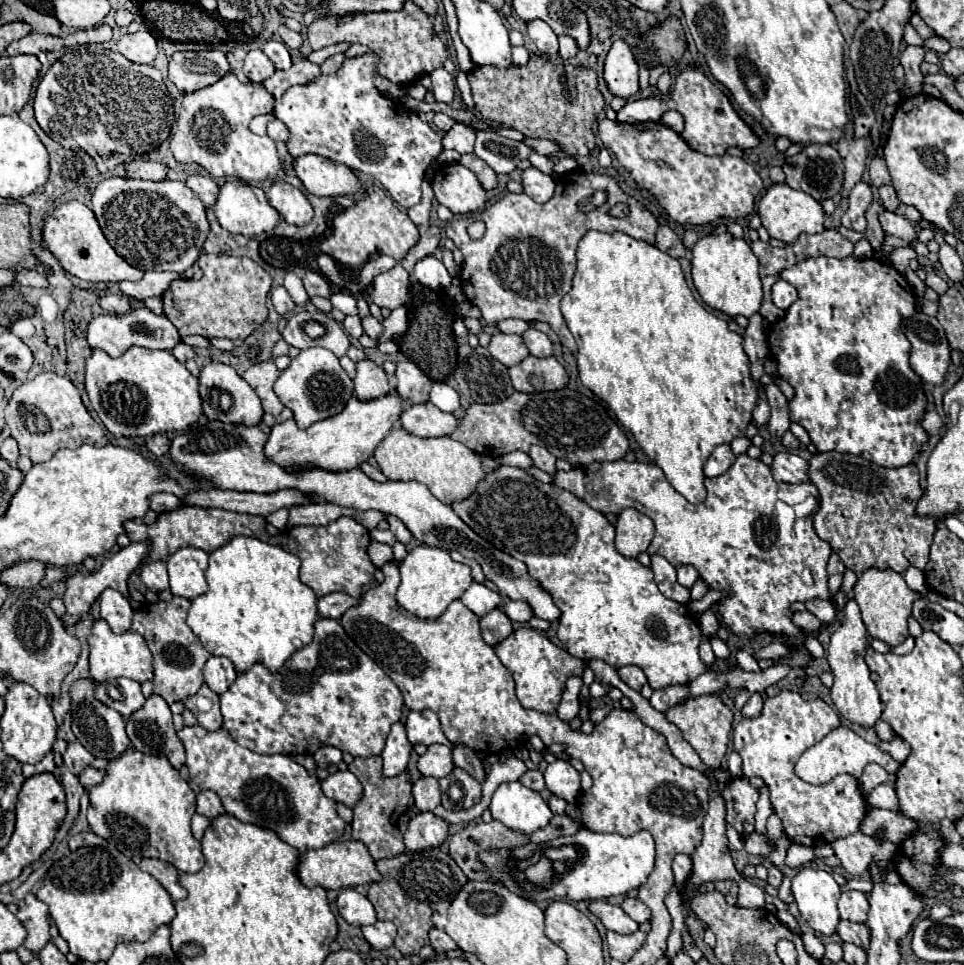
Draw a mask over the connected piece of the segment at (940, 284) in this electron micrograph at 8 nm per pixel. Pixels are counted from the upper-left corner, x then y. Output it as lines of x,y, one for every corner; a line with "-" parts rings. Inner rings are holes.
929,272
929,274
927,274
927,278
925,278
925,284
927,284
929,288
933,288
939,296
947,292
947,284
945,284
937,274
931,274
931,272

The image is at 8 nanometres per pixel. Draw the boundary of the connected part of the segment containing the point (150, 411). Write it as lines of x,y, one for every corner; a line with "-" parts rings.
131,346
123,356
111,358
101,348
95,348
87,358
87,376
85,390
89,394
89,402
93,410
99,414
101,422
115,436
149,436
163,432
181,432
187,430
201,416
201,398
199,398
199,380
191,376
191,372
175,360
175,356
167,350
149,350

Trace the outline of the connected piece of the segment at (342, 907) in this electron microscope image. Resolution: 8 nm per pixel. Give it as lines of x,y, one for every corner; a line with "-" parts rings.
353,888
341,890
341,894
337,896
337,908
339,908
339,914
351,926
365,926
377,920
373,904

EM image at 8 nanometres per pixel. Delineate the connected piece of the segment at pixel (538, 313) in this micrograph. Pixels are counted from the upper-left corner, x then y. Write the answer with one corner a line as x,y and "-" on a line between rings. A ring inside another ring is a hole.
579,168
555,178
555,194
545,204
533,202
525,192
509,192
507,196
491,204
487,210
447,222
445,234
455,242
455,246
465,256
461,266
463,292
467,300
481,310
487,322
497,324
505,318
521,318
525,322
547,322
557,332
561,344
575,354
577,344
565,324
565,318
559,310
559,302
571,288
577,242
589,230
619,230
637,240
653,244
657,226
659,224
655,216
639,200
625,194
617,186
617,180
613,176
605,172
585,172
-
601,188
609,192
609,200
589,214
579,212
577,204
-
619,200
627,202
631,208
631,214
627,218
613,218
609,214
613,204
617,204
-
475,220
483,220
487,226
487,232
481,240
469,240
467,236
467,226

